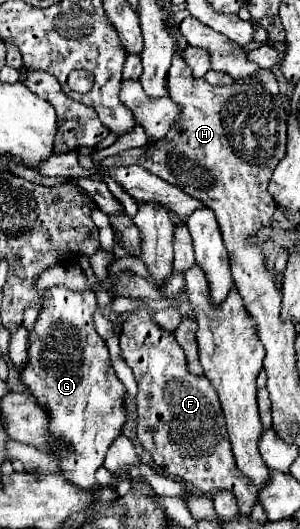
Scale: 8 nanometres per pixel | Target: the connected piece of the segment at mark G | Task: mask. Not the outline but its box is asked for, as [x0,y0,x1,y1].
[21,287,127,491]

